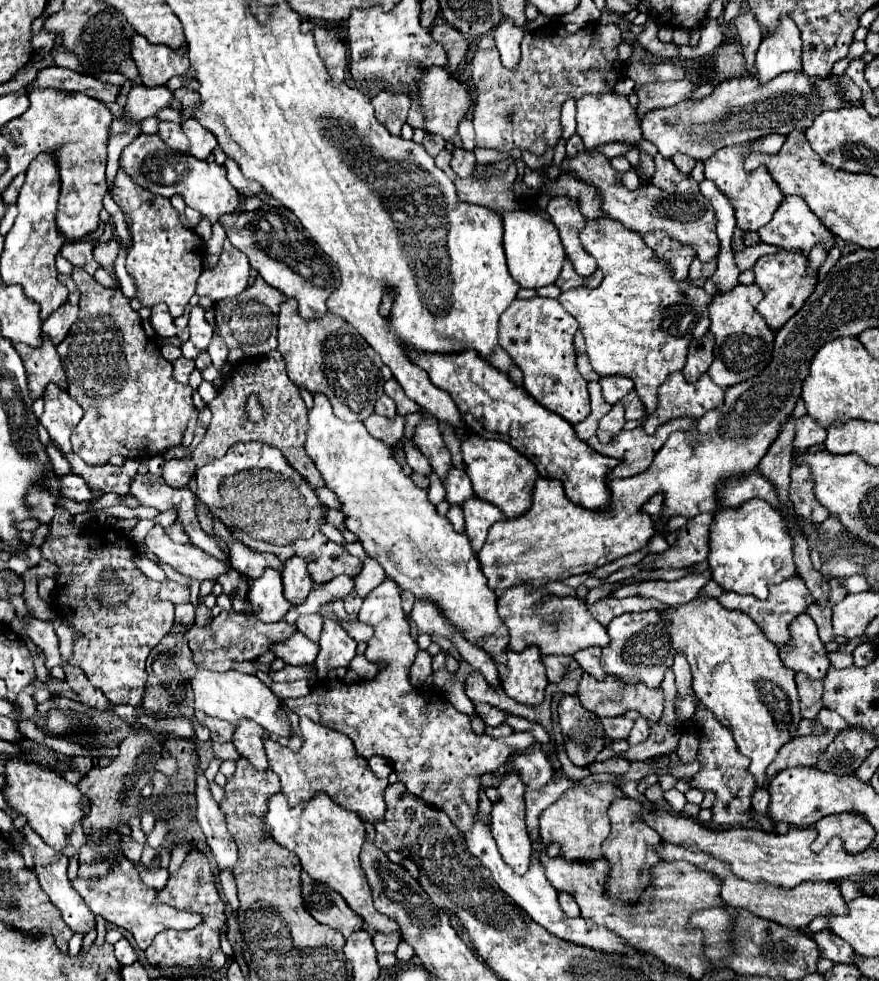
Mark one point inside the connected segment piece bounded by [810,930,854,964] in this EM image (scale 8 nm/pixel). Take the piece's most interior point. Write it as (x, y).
(831, 947)

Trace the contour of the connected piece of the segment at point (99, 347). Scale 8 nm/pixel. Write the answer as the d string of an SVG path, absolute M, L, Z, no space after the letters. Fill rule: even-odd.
M74 268L72 272L72 278L74 282L78 284L78 290L80 290L80 314L78 314L78 320L74 322L74 328L70 328L68 336L58 344L58 354L62 358L62 366L68 374L68 394L82 406L84 410L84 416L82 420L78 422L78 426L74 428L72 432L72 450L86 462L86 464L92 464L92 466L100 466L100 464L106 464L112 456L120 454L124 458L136 458L136 460L146 460L152 458L152 456L158 456L162 454L164 450L168 450L170 446L178 446L182 442L182 434L186 430L186 424L190 420L190 414L192 414L192 388L190 386L184 386L184 384L178 384L174 382L172 378L172 364L166 362L160 354L160 348L146 338L144 334L144 328L142 328L142 320L138 316L138 312L134 312L130 308L130 300L120 292L120 290L114 290L114 288L106 288L102 284L98 284L94 280L94 276L90 276L88 272L84 272L82 268Z

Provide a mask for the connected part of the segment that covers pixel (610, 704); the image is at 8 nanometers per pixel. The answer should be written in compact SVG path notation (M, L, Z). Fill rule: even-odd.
M582 674L582 680L578 684L578 698L588 710L596 712L600 718L622 716L626 710L638 710L648 722L656 722L662 716L662 708L664 708L662 690L650 690L644 684L624 684L614 676L606 676L604 680L594 680L594 676Z

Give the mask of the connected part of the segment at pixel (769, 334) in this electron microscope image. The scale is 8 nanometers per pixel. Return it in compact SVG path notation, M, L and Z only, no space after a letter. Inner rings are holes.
M738 284L732 292L714 296L708 308L710 320L712 320L710 332L716 336L714 362L708 370L708 376L722 388L754 378L770 364L774 332L766 326L766 320L762 320L762 316L756 312L756 306L760 300L762 300L762 292L756 284L750 284L750 286Z

